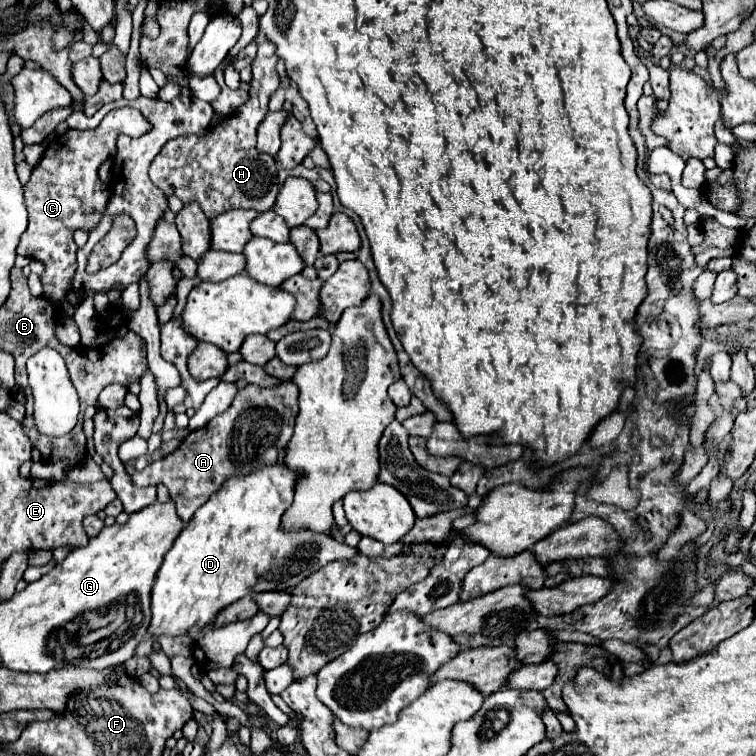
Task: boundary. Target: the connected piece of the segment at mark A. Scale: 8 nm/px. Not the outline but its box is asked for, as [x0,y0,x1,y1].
[132,381,298,525]

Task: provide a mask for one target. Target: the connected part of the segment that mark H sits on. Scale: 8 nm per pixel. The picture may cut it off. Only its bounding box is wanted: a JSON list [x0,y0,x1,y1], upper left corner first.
[150,33,280,219]

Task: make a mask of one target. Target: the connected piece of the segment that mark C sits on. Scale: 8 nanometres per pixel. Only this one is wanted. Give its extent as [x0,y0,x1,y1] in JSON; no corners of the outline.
[18,107,150,303]

